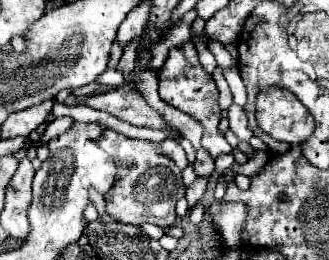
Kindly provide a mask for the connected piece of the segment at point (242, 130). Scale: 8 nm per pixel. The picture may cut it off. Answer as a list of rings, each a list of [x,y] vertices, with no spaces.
[[[233,104],[227,112],[227,118],[229,118],[229,128],[233,130],[233,134],[239,138],[239,140],[249,140],[253,136],[253,132],[249,130],[247,126],[247,120],[245,120],[245,110],[239,108],[237,104]]]

